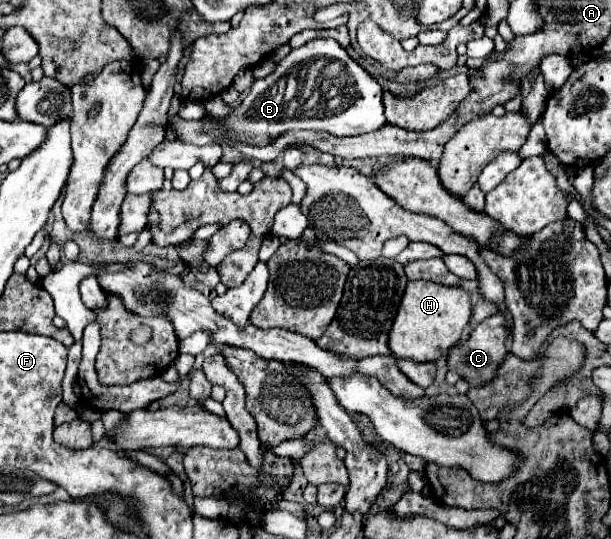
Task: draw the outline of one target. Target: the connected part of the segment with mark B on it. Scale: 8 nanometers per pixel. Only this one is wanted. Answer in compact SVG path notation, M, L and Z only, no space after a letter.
M315 38L309 40L301 48L293 48L281 62L277 62L275 70L255 80L251 86L251 92L245 96L245 100L235 106L227 116L213 118L207 116L203 120L183 120L179 114L175 114L163 130L171 130L175 134L175 140L183 144L195 144L195 146L207 146L207 144L221 144L227 140L229 144L243 144L243 146L265 146L271 144L275 138L279 138L283 132L289 130L321 130L329 132L333 136L357 136L367 134L377 128L381 128L387 118L383 114L383 90L377 84L375 78L371 78L333 38Z

